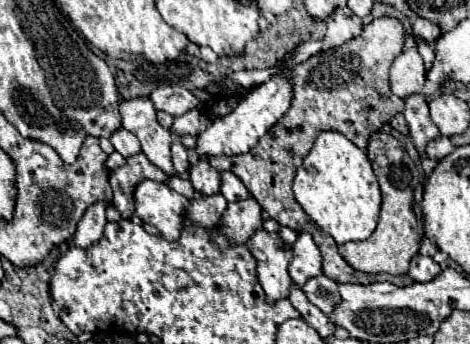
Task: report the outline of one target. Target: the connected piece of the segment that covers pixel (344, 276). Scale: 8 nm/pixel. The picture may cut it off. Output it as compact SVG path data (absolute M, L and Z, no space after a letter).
M378 17L364 25L360 37L346 41L340 47L312 55L308 61L294 67L294 99L288 113L258 141L254 149L242 155L218 155L208 157L210 165L218 171L232 171L248 187L248 191L258 199L262 209L276 219L280 225L292 227L296 231L306 231L314 237L322 251L324 275L338 283L360 283L370 285L376 281L388 281L398 287L412 285L408 275L370 275L348 267L340 257L336 241L322 231L300 207L292 195L292 181L296 169L302 165L304 157L310 153L316 135L320 131L340 131L354 145L366 149L372 133L380 131L396 113L404 111L404 101L390 91L388 69L392 61L402 53L406 43L406 31L396 17Z

